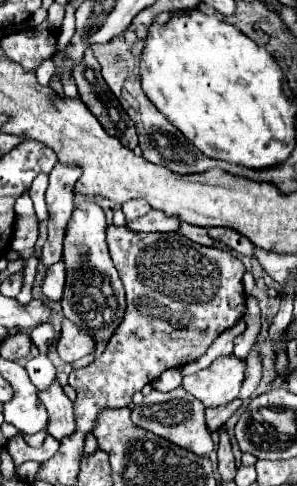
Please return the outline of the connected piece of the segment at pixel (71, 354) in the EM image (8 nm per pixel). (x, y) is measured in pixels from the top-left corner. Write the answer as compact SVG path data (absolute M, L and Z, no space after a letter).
M63 320L61 336L57 342L57 352L63 362L75 362L93 350L93 338L81 332L71 320Z

